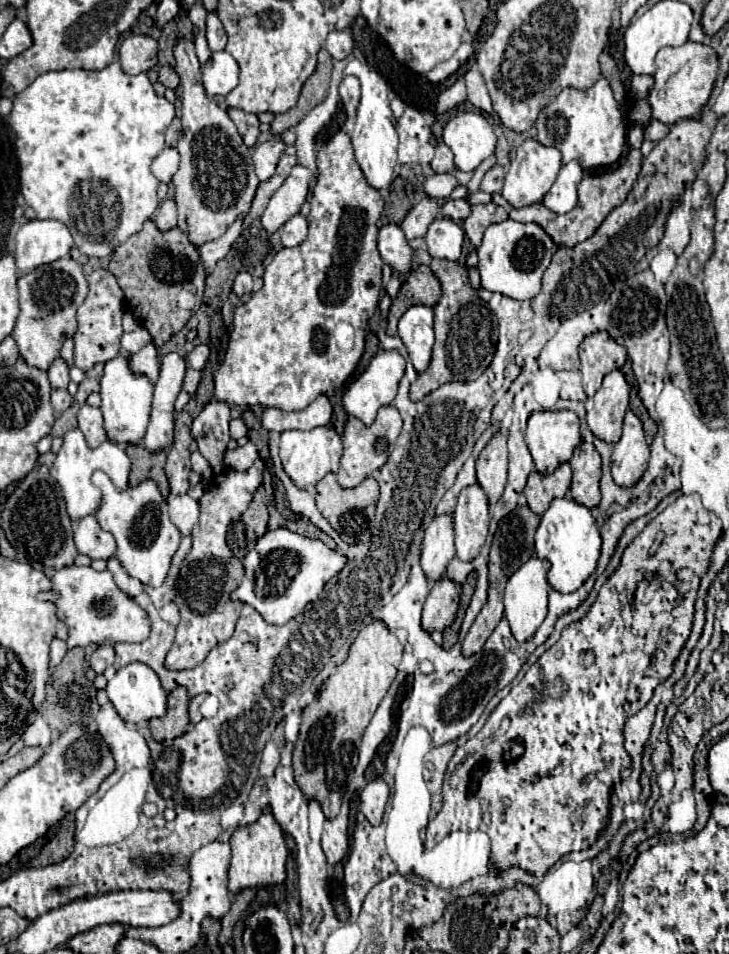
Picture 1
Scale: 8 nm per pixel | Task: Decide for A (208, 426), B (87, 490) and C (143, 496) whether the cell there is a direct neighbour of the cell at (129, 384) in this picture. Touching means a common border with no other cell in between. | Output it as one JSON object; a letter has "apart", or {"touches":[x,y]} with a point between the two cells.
{"A":"apart","B":{"touches":[115,443]},"C":"apart"}

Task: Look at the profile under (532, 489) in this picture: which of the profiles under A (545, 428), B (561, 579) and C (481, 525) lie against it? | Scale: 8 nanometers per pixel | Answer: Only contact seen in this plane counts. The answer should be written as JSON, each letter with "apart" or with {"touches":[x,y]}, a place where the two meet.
{"A":{"touches":[550,473]},"B":{"touches":[551,502]},"C":"apart"}

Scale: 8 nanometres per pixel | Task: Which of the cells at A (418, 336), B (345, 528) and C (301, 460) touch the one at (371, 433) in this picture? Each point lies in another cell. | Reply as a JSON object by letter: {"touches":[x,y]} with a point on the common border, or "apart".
{"A":"apart","B":{"touches":[350,487]},"C":{"touches":[341,454]}}

